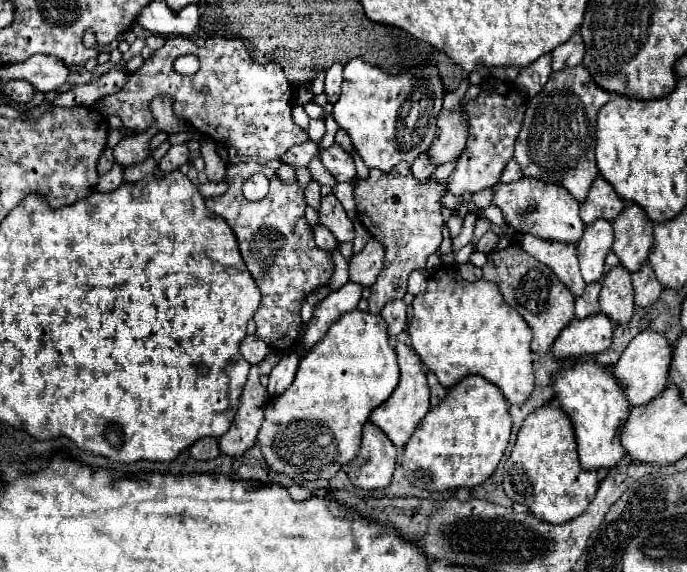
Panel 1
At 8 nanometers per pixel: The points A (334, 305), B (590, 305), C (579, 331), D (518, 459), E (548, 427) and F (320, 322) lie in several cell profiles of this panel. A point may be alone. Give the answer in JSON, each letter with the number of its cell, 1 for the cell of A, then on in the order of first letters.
{"A":1,"B":2,"C":3,"D":4,"E":4,"F":1}

